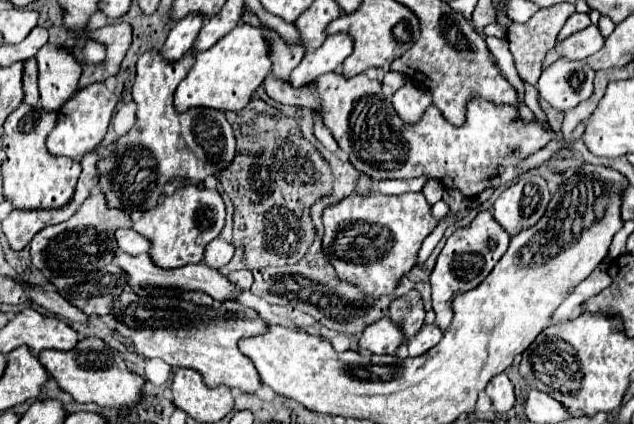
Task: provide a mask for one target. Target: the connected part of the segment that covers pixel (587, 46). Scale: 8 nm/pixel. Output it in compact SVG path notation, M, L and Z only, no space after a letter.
M589 25L587 29L567 37L565 41L557 43L545 57L545 65L551 65L555 57L567 57L567 59L587 59L589 55L596 53L603 47L605 39L602 37L597 25Z

